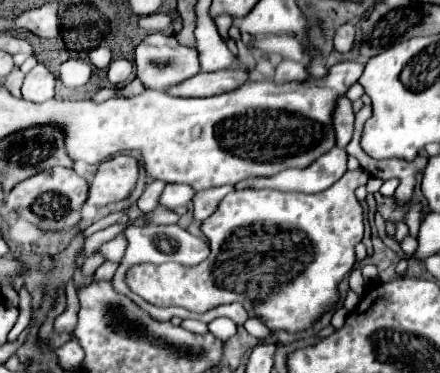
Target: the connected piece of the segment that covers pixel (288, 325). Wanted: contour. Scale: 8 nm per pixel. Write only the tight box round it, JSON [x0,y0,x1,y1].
[126,169,370,333]

